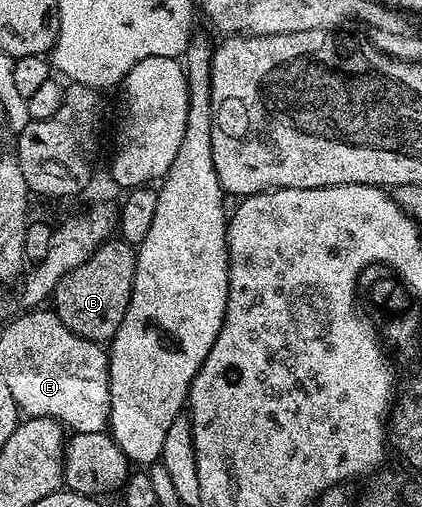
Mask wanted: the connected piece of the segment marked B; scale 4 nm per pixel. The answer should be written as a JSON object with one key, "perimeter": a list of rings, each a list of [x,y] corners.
{"perimeter":[[[121,237],[107,239],[94,250],[88,261],[60,277],[52,296],[52,310],[72,333],[90,342],[109,344],[116,329],[120,329],[120,321],[124,321],[124,313],[128,313],[137,260],[131,244]]]}

